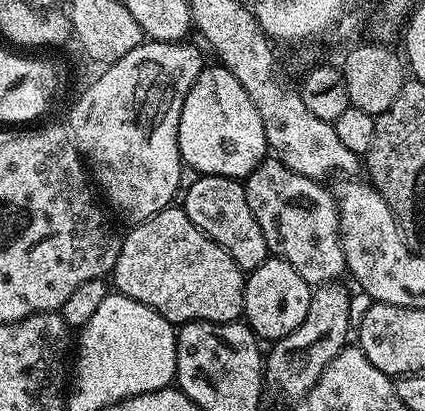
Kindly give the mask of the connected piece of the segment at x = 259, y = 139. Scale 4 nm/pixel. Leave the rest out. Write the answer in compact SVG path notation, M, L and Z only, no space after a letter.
M203 67L196 82L192 82L192 90L188 90L188 98L184 98L178 123L178 153L182 156L183 165L194 167L201 175L242 180L250 176L252 170L256 170L256 166L260 166L262 161L267 159L264 122L260 118L260 110L252 106L252 98L244 94L244 86L236 82L234 75L227 68L213 67Z

